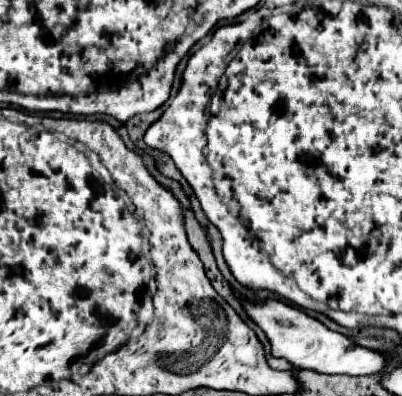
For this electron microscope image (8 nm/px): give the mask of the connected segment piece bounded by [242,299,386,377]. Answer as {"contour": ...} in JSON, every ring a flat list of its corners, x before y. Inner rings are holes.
{"contour":[[268,299,262,305,254,303,244,303,246,313,262,327,266,333,270,345,272,345,272,355,282,357,288,363,292,363,298,369,312,369,318,373,332,373,332,375,352,375,352,377,364,377,364,375,378,375,386,369,386,357,380,351,360,347,356,341,350,337,336,333,322,325,318,319,306,315,300,309,294,309,282,301,276,303,276,299]]}

